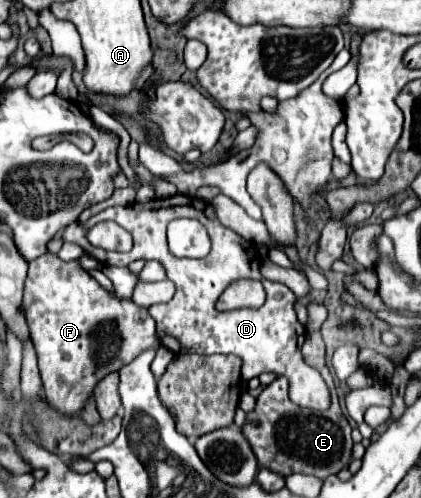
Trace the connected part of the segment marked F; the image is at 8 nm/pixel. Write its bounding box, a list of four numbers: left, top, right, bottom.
[22,252,158,414]

